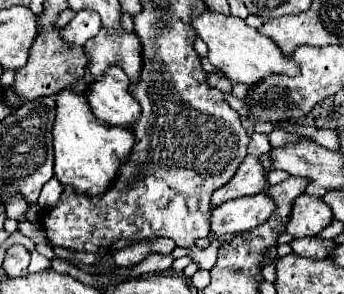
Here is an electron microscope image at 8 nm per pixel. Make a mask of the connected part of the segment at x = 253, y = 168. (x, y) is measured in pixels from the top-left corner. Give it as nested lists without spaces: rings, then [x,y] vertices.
[[[247,156],[241,162],[239,170],[235,172],[235,178],[231,178],[227,186],[215,190],[215,194],[211,196],[211,206],[219,206],[227,200],[241,198],[241,196],[255,196],[263,192],[263,186],[265,186],[265,170],[259,164],[259,158]]]

